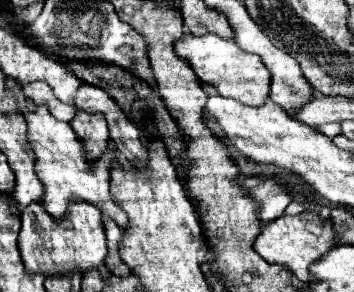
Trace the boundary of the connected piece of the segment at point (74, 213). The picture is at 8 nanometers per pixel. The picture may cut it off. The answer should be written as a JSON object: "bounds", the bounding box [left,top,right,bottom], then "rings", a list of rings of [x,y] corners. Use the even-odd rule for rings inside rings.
{"bounds":[18,198,108,276],"rings":[[[74,198],[70,208],[64,212],[62,220],[54,220],[44,206],[30,204],[30,208],[22,210],[22,230],[18,236],[18,246],[22,252],[22,260],[30,274],[42,272],[44,276],[68,274],[68,272],[88,272],[90,268],[98,268],[102,276],[108,276],[104,266],[106,256],[106,236],[100,220],[100,208],[94,204]]]}

